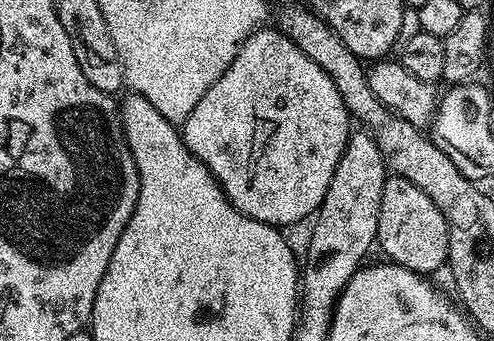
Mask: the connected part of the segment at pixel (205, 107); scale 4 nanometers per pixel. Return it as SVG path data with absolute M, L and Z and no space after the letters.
M269 27L258 28L239 46L231 66L227 66L227 70L223 70L223 74L213 83L211 90L207 90L207 94L203 94L203 98L199 98L199 106L195 106L195 110L191 110L189 117L183 121L183 135L185 145L191 150L191 154L198 156L209 167L213 177L221 183L225 197L237 209L264 224L282 226L281 224L297 224L300 220L305 219L308 221L320 208L323 198L327 194L327 186L331 186L335 166L349 141L351 117L345 108L343 98L339 98L339 90L335 90L335 82L331 82L329 75L318 64L311 62L311 58L307 58L307 54L303 54L303 50L299 50L299 46L295 46L295 42L286 38L284 32L276 27L273 27L274 29Z

